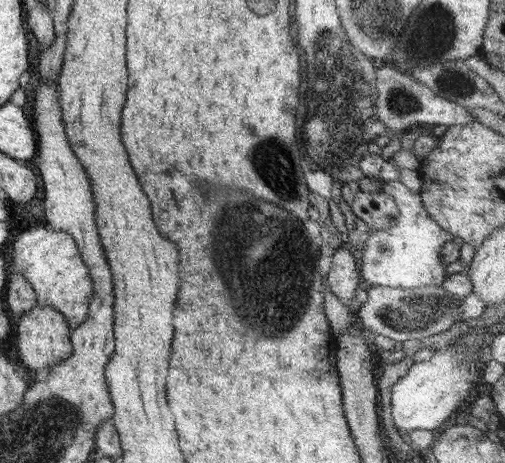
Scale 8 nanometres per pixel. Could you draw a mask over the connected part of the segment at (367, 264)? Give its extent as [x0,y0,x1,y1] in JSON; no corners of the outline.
[361,181,454,290]

